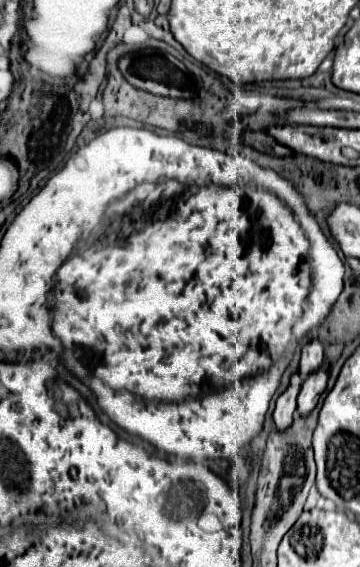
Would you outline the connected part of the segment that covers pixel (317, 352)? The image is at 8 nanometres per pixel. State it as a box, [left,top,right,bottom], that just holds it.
[300,340,324,376]

